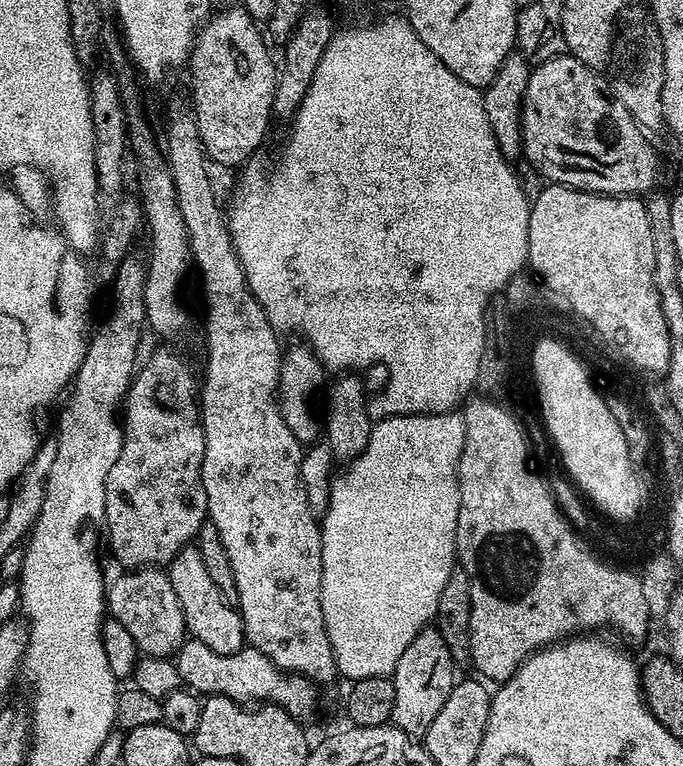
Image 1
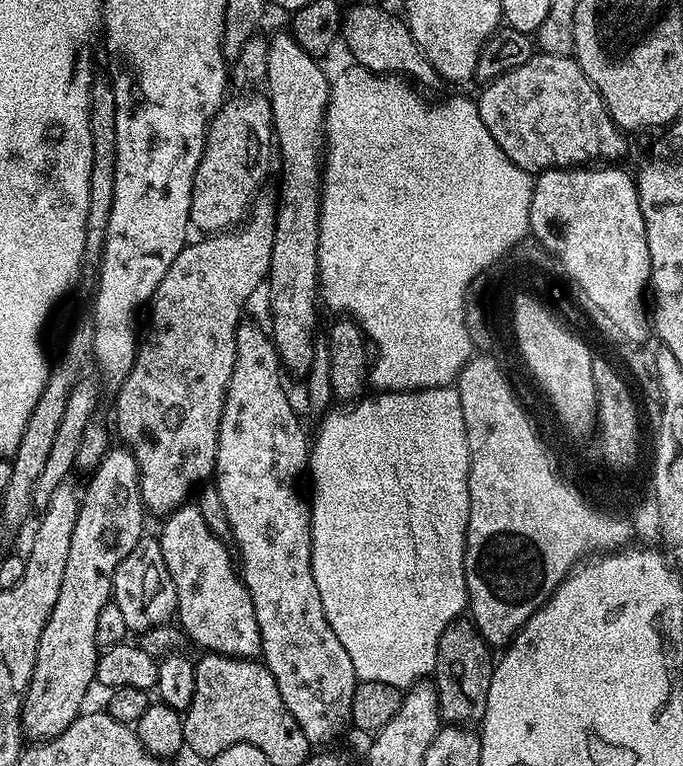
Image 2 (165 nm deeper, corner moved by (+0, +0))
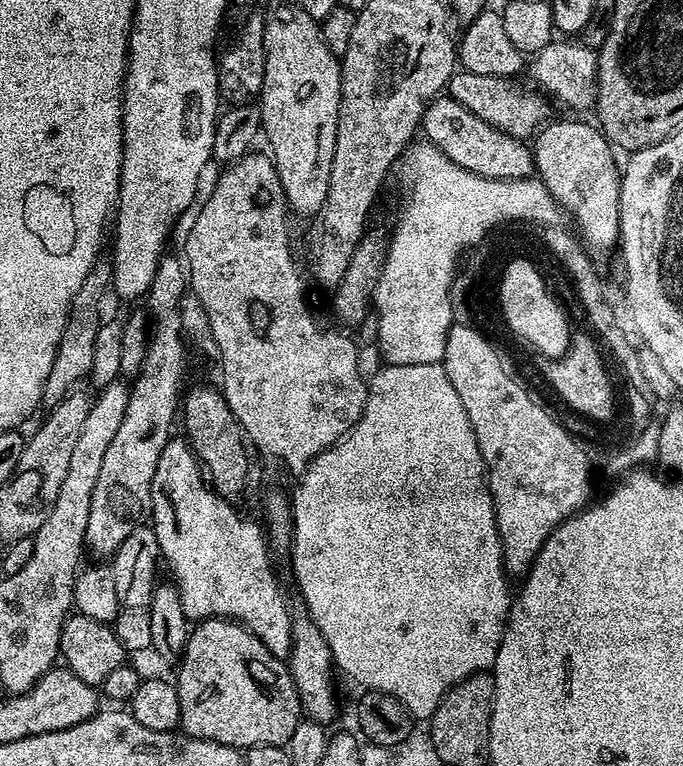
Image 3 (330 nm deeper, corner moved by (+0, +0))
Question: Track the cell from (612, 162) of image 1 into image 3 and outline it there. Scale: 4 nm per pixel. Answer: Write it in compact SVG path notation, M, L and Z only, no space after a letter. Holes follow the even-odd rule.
M457 70L449 78L446 92L459 104L466 106L466 110L478 114L482 122L490 122L490 126L510 134L516 140L527 141L549 123L553 105L549 97L539 91L523 92L516 83L512 78L490 78L490 74L470 74Z

